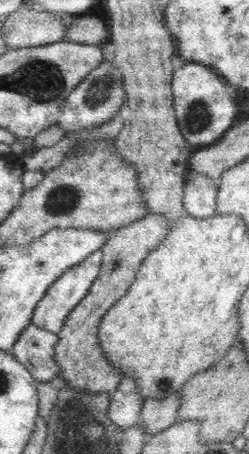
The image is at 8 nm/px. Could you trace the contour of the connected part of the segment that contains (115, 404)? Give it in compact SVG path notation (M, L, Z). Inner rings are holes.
M124 375L118 387L111 392L107 418L122 431L137 425L144 401L145 397L142 397L134 379Z

